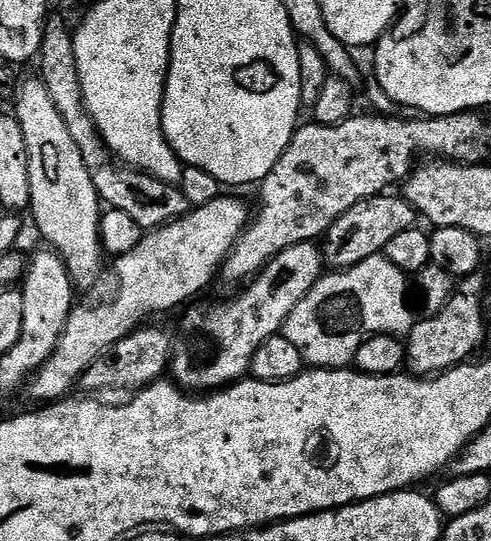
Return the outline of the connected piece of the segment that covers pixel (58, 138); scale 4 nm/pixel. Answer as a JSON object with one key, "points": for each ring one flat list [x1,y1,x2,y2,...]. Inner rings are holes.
{"points":[[34,76,26,83,19,85,16,90,16,117,20,128,24,132,24,144,28,144,28,184,30,185,30,204,28,214,34,217,34,226,47,238,49,249,62,258,68,268,70,278,75,287,90,286,94,277,102,270,102,237,100,224,104,213,103,203,100,201,96,188,92,184,92,176,80,157,80,148,76,148,64,119,60,112,56,112,56,104,52,104,52,96,48,96,48,88,42,83,41,77]]}

